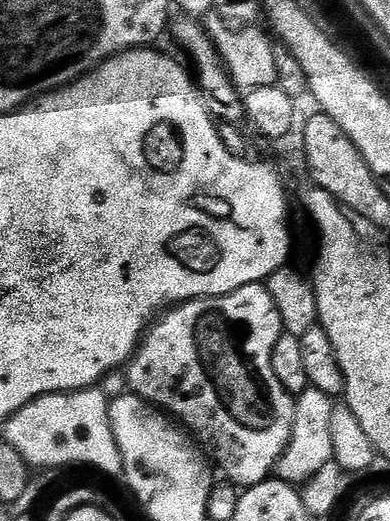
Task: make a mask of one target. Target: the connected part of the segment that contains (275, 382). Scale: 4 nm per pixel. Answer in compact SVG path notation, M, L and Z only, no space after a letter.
M261 283L239 287L222 297L178 304L146 332L138 345L127 366L128 392L176 418L208 450L216 468L221 468L232 484L248 487L268 481L293 434L294 398L271 371L271 351L275 351L282 332L279 311L275 311L269 290Z

